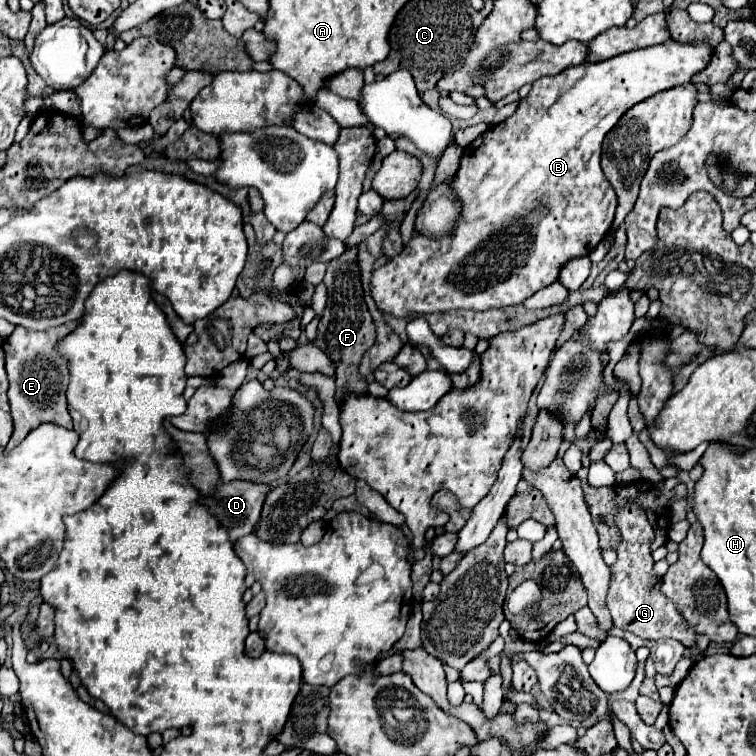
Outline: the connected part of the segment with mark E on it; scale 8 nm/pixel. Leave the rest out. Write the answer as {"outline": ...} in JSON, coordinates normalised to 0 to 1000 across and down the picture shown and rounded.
{"outline":[[[90,426],[58,439],[45,439],[34,437],[29,431],[21,431],[16,444],[11,444],[3,455],[5,460],[5,487],[11,497],[11,529],[16,540],[16,553],[19,553],[19,574],[11,585],[11,595],[21,593],[32,577],[58,561],[69,558],[85,566],[95,566],[95,553],[90,548],[90,534],[87,534],[87,513],[90,513],[90,476],[85,476],[74,466],[74,455],[90,444],[106,426]]]}

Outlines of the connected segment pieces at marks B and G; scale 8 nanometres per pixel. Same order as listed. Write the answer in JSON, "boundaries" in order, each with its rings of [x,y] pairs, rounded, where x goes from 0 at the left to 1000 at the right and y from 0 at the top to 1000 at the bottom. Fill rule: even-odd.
{"boundaries":[[[[884,53],[799,82],[772,82],[735,101],[709,106],[672,159],[646,169],[614,196],[608,222],[598,241],[598,251],[611,270],[601,304],[585,315],[566,315],[548,307],[532,333],[492,362],[489,384],[500,410],[524,421],[603,407],[648,410],[690,402],[712,384],[735,373],[741,354],[757,341],[778,339],[804,310],[812,291],[815,257],[804,238],[799,238],[794,222],[799,180],[839,138],[870,122],[910,111],[921,95],[937,87],[942,69],[944,61],[937,56],[899,58]]],[[[831,664],[817,675],[812,683],[812,693],[820,701],[820,720],[815,725],[817,741],[807,749],[807,778],[802,788],[802,799],[815,831],[831,833],[849,847],[873,847],[873,844],[892,844],[913,860],[915,876],[931,870],[929,860],[921,854],[921,833],[910,828],[910,823],[899,815],[894,802],[873,783],[876,765],[865,757],[865,741],[860,730],[860,720],[865,714],[865,698],[854,685],[854,675],[844,664]]]]}

